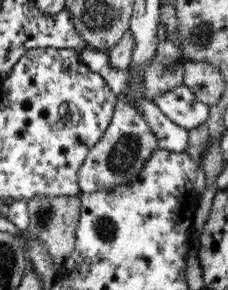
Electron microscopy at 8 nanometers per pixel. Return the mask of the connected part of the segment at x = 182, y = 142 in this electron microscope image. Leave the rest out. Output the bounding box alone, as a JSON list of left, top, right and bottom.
[140,99,191,152]

